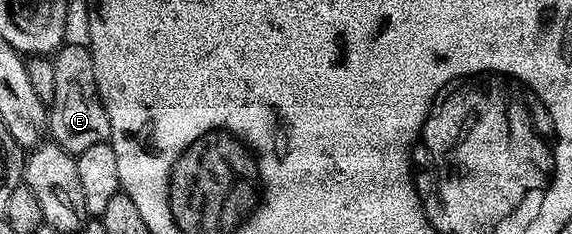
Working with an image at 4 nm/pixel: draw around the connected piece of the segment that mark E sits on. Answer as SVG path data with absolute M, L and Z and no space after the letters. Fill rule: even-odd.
M65 42L51 58L55 72L55 94L47 110L47 134L52 141L74 156L87 152L91 144L106 141L109 117L97 91L93 53L89 47Z

